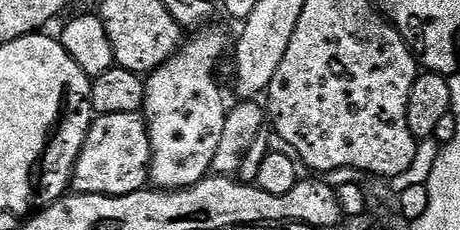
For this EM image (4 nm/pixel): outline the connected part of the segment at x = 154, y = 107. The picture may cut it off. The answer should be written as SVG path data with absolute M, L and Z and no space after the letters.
M214 26L203 27L197 34L191 35L194 37L190 41L187 39L173 56L169 56L144 80L146 97L142 102L142 112L150 135L149 183L158 190L190 188L205 180L213 166L216 148L224 131L228 104L222 101L222 92L214 81L214 63L221 58L226 40L216 29L210 27Z

